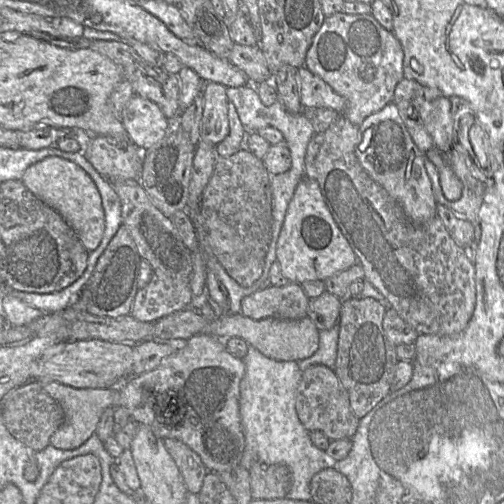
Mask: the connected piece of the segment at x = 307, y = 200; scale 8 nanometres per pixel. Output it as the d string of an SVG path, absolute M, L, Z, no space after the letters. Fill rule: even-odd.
M307 176L298 183L281 227L276 261L289 282L324 281L357 263L357 257L329 211L320 187Z

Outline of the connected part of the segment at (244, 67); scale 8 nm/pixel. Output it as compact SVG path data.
M235 44L228 61L241 70L254 86L272 82L272 73L267 66L262 51L257 45L244 46Z

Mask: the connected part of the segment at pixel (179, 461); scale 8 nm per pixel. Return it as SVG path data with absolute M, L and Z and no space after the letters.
M166 438L163 441L183 477L187 490L192 494L199 493L208 473L200 456L178 439Z

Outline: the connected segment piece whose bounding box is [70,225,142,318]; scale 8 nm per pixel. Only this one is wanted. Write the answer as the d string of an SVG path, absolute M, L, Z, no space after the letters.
M122 225L99 257L90 278L77 297L77 305L70 306L79 306L82 310L97 317L117 318L130 315L134 298L139 290L138 275L141 260L129 231Z

